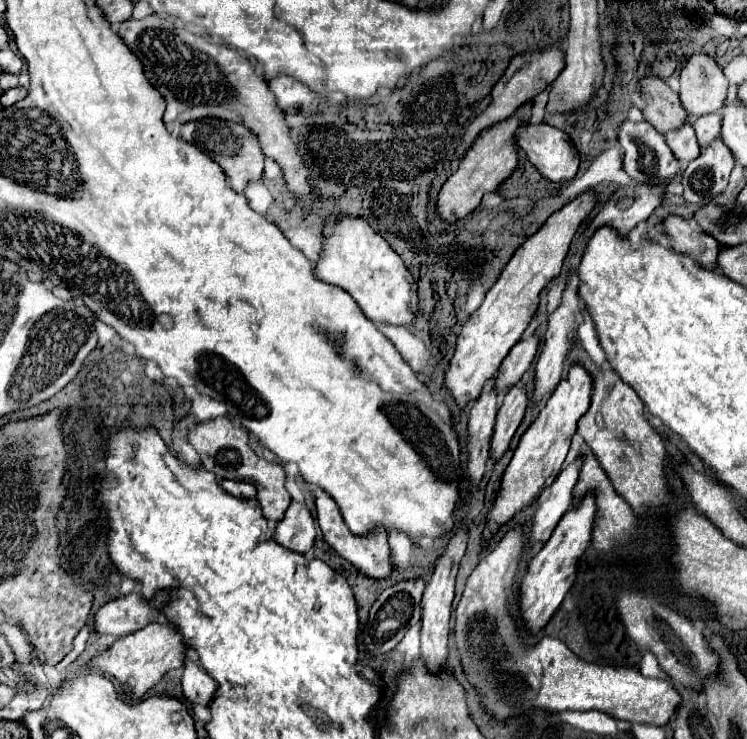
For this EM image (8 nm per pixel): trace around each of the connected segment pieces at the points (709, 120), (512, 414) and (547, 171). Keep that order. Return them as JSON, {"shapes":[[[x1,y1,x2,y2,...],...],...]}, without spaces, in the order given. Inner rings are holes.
{"shapes":[[[719,112,709,114,709,116,701,116,695,120,693,128,697,134,699,146,709,146,713,140,717,140,721,136,721,120,723,120,723,116]],[[519,384,511,386,509,392,503,396,503,404,501,404,501,412,497,412,497,424,493,432,493,444,491,444,493,460,499,460,503,452,509,448,509,442,525,416,527,402,529,402,527,388]],[[527,124,523,130,519,128,517,134,519,148,527,154,531,164,539,170,539,174,551,182,567,182,577,174,579,168,579,152,573,140,559,128,549,124]]]}

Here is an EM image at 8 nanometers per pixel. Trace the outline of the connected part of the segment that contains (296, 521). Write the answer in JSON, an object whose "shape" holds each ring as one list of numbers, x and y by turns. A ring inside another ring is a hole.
{"shape":[[291,500,283,520,277,522,275,540,293,552,305,554,315,540,315,522,309,508,297,500]]}

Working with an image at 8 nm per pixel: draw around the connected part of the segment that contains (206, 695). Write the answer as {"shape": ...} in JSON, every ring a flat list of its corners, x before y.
{"shape":[[185,660,185,674,181,678,181,688,189,702,209,706,215,698,217,682,209,674,201,672,201,668,195,662]]}

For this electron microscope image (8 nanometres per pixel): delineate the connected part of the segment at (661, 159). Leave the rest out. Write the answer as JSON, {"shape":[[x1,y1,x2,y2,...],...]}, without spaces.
{"shape":[[625,122,619,130,619,142,625,148,623,168,637,184,649,184,649,186,665,184,665,186,669,186,681,174,681,164,669,152,665,138,649,122,641,122,641,124]]}

